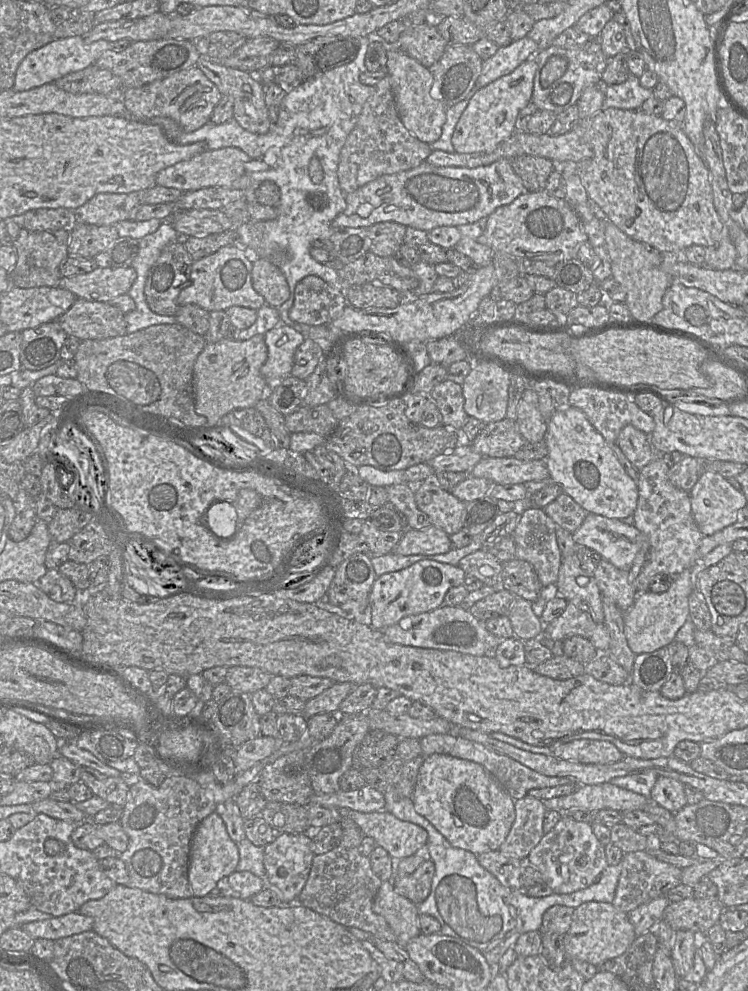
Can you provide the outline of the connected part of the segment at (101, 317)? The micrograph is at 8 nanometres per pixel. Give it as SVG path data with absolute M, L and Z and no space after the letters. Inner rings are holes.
M77 299L57 320L68 337L99 340L127 334L125 314L110 302Z

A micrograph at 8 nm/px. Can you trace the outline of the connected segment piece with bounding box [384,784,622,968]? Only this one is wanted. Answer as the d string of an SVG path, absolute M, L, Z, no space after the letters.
M388 785L384 792L385 810L400 820L412 822L424 828L428 833L427 852L428 857L435 865L434 877L429 896L419 904L416 904L419 914L433 916L441 925L440 934L456 938L479 950L491 967L495 967L510 948L514 947L518 938L529 931L541 928L544 913L552 906L562 905L577 908L583 903L596 901L612 903L616 888L622 872L622 861L614 866L608 865L599 877L599 880L591 886L569 894L552 894L546 897L535 898L528 896L523 890L514 891L503 886L500 881L489 871L484 869L477 860L477 855L467 850L453 847L448 840L423 816L414 809L412 798L398 797L393 785Z

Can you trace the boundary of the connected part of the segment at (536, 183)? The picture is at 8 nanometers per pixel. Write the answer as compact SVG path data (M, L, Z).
M523 155L511 160L513 171L520 177L524 192L545 189L547 179L554 170L554 163L544 157Z

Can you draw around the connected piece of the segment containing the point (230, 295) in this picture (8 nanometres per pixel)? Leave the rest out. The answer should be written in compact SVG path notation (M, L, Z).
M239 244L227 245L215 253L194 261L191 269L191 284L178 296L178 306L195 304L208 312L227 310L241 306L259 310L265 299L252 286L254 258Z

